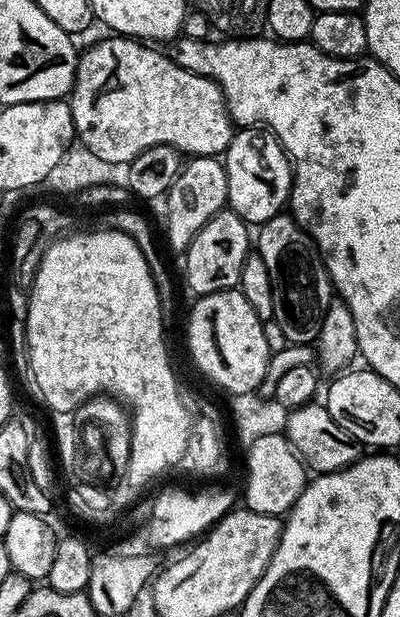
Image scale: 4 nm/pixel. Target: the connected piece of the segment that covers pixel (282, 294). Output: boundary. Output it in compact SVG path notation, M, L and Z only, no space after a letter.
M291 213L275 214L270 221L259 227L260 235L255 235L255 249L266 260L266 269L270 272L270 284L274 288L274 312L272 318L280 325L289 344L307 346L315 343L320 335L322 320L326 316L326 308L334 301L334 287L328 276L328 269L324 267L324 260L320 257L320 250L316 242L302 229Z

